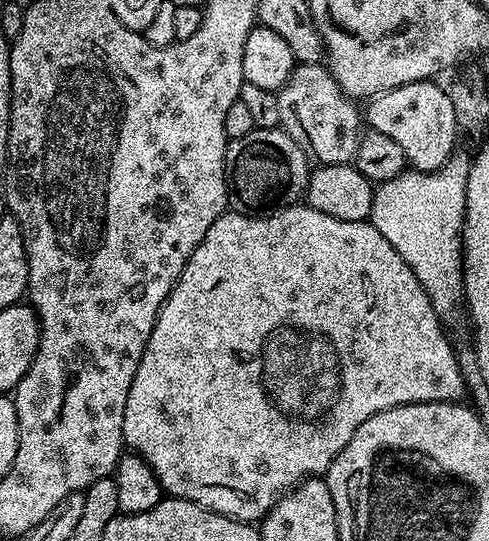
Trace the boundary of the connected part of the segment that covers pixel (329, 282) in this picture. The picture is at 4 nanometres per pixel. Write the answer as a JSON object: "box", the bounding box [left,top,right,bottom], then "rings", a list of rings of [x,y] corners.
{"box":[123,202,467,521],"rings":[[[302,202],[288,208],[279,208],[269,214],[247,214],[227,210],[223,212],[220,218],[216,218],[216,222],[212,222],[212,226],[208,226],[208,234],[204,234],[204,242],[200,242],[200,246],[196,246],[196,250],[192,250],[192,258],[188,258],[176,286],[168,294],[164,306],[158,311],[154,329],[148,338],[148,346],[144,350],[144,358],[140,358],[140,366],[136,366],[136,378],[132,378],[132,390],[128,390],[128,402],[124,406],[123,445],[133,455],[146,462],[156,474],[158,484],[167,497],[196,502],[208,510],[230,516],[233,520],[261,521],[263,516],[270,513],[270,507],[282,497],[283,492],[289,492],[291,488],[297,488],[303,480],[318,478],[325,474],[330,469],[330,463],[336,458],[336,454],[340,454],[340,450],[344,450],[344,446],[348,446],[352,434],[356,434],[356,430],[364,422],[368,422],[368,418],[372,414],[380,414],[384,410],[395,408],[401,404],[427,404],[433,400],[458,402],[467,395],[466,380],[458,366],[456,348],[450,345],[450,340],[446,337],[442,324],[443,321],[436,314],[424,286],[420,286],[420,282],[414,271],[408,266],[408,262],[404,262],[404,258],[400,258],[400,254],[396,254],[396,250],[392,250],[392,242],[388,242],[388,238],[384,238],[384,234],[380,234],[380,230],[376,230],[376,226],[371,224],[369,220],[344,222],[340,218],[320,214],[320,210],[309,207]]]}

